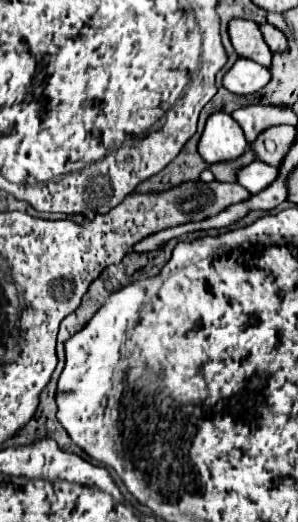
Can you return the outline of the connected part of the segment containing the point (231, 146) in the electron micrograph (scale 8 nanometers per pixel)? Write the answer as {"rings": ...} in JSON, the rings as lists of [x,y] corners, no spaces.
{"rings":[[[213,112],[205,124],[197,152],[207,164],[225,162],[241,156],[249,148],[241,126],[227,112]]]}

